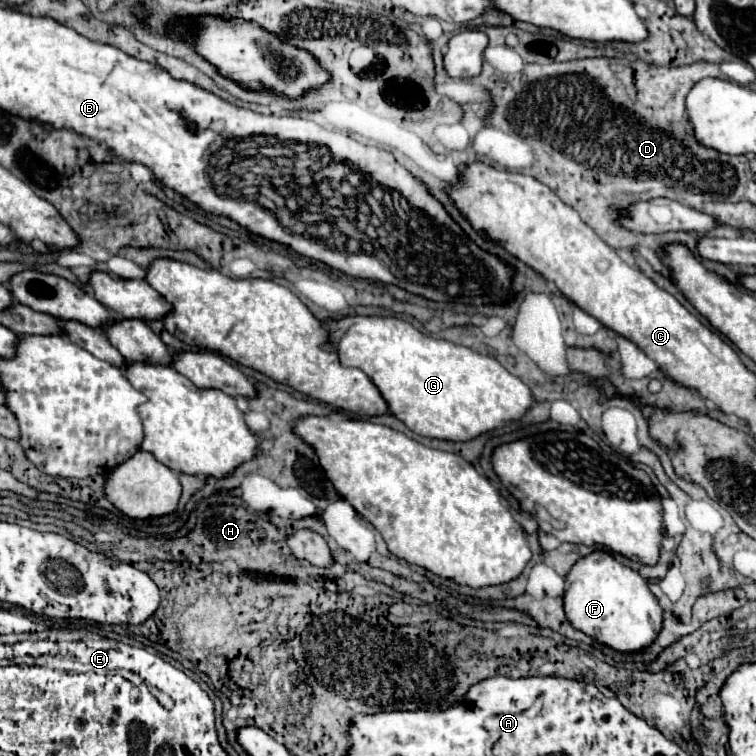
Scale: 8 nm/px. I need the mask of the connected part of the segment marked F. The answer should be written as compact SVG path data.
M606 551L582 557L566 577L564 611L572 627L620 653L648 649L662 629L662 607L638 571L618 563Z

